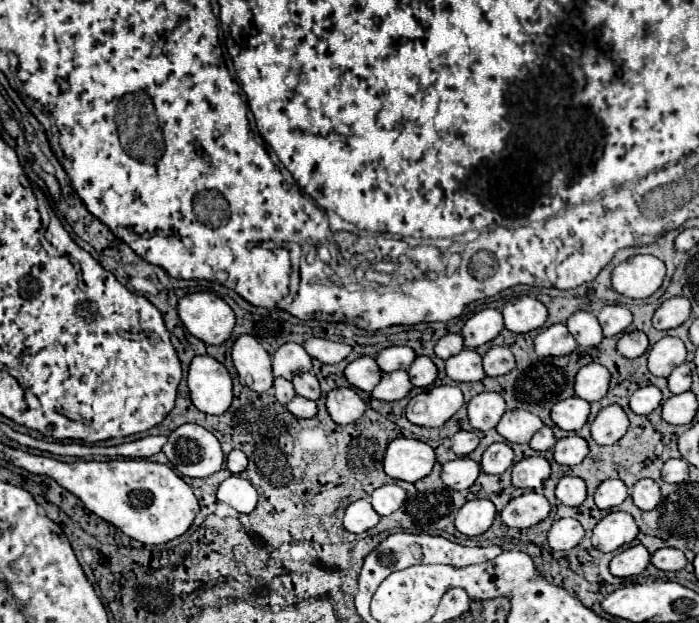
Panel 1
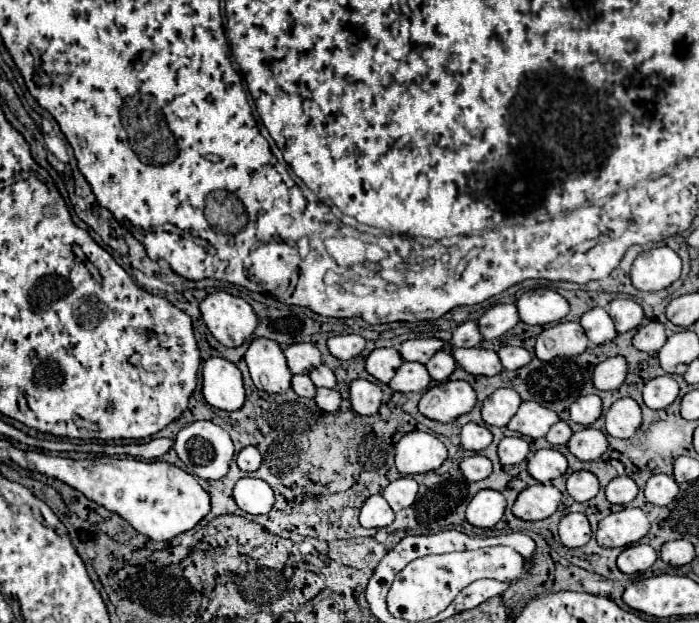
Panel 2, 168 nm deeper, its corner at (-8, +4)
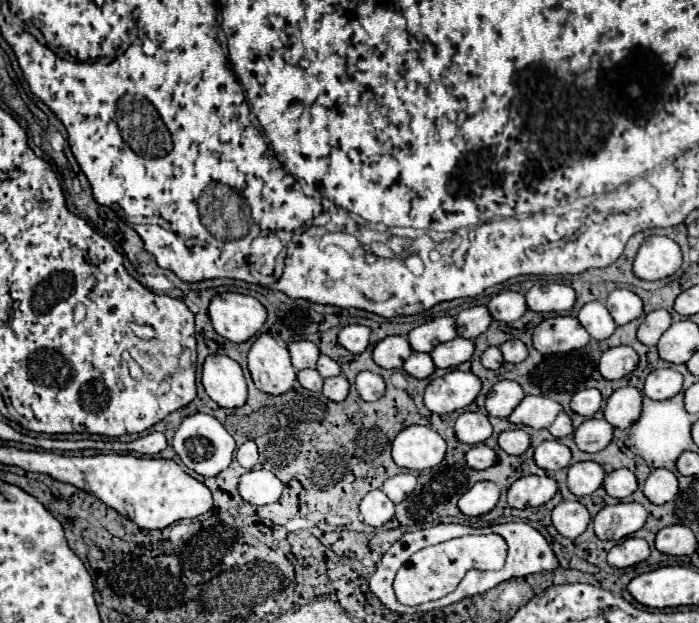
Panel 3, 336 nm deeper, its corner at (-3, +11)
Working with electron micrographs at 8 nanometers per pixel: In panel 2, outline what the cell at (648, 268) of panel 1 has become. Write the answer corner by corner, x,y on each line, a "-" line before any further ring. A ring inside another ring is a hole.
660,246
642,252
634,260
630,270
630,280
638,290
656,292
676,282
680,278
680,272
682,272
680,256
672,248

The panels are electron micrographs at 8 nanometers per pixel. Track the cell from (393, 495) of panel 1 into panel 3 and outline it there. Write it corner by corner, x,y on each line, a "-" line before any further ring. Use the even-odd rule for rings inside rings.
401,473
395,475
391,479
387,479
381,487
381,491
393,501
393,503
401,503
417,485
417,475
413,473

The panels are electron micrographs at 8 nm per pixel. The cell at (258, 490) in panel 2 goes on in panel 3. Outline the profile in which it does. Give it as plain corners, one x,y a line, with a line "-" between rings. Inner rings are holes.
251,469
239,479
239,493
251,505
275,503
283,493
283,483
271,471

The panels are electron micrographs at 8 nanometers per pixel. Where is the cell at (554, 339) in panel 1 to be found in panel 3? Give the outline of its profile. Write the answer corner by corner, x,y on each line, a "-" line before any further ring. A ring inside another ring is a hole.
551,317
535,327
533,347
539,353
567,353
587,345
589,333
577,317

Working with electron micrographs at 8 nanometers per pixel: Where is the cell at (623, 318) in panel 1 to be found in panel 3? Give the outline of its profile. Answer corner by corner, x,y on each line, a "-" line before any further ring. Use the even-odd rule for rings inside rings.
615,289
607,297
605,305
611,311
611,315
613,315
617,325
625,325
625,323
637,319
643,313
641,299
633,291
629,291
629,289

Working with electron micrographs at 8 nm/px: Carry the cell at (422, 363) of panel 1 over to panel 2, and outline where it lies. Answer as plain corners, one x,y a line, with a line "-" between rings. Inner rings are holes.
436,352
428,362
426,362
426,370
430,374
432,380
448,380
448,376
454,372
456,368
456,360
452,358
452,354
446,354
446,352

